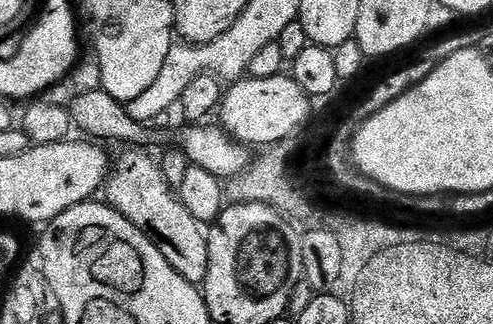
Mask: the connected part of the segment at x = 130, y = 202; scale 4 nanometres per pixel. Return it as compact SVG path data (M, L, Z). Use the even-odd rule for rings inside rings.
M135 147L128 148L123 152L127 153L120 155L116 165L114 162L101 190L102 196L107 196L104 197L106 204L125 219L129 219L129 223L133 223L133 227L140 229L154 243L157 251L161 251L161 255L165 255L165 259L171 264L173 271L177 271L177 275L181 275L189 283L202 286L205 275L209 271L209 247L204 226L197 219L193 219L193 215L189 215L189 211L185 211L185 207L173 192L171 184L165 179L162 164L156 158L154 161L153 158L146 157L143 151Z

